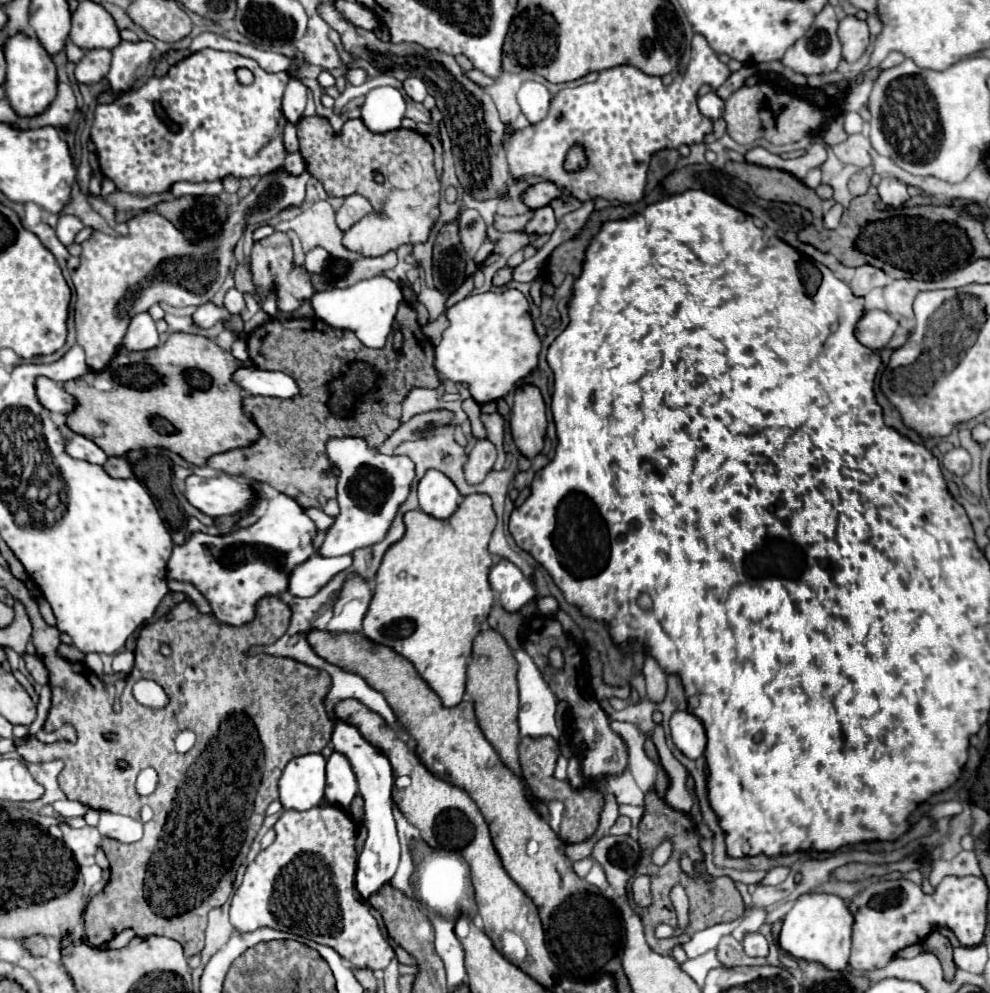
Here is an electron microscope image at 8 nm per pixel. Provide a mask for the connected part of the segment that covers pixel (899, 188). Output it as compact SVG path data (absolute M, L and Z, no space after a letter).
M885 177L881 179L879 183L879 197L885 205L891 205L891 207L901 207L911 195L909 195L909 187L897 179L891 179L891 177Z

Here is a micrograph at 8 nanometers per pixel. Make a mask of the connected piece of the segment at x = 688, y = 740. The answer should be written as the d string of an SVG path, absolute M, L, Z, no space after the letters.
M675 711L671 715L671 737L675 747L689 759L697 759L705 751L705 729L701 721L689 711Z

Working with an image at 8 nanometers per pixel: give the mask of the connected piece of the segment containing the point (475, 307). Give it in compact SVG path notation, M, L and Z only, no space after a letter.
M501 289L497 293L467 295L463 301L447 309L449 327L443 331L443 341L435 347L435 369L455 383L465 383L471 391L471 397L479 403L491 403L503 399L507 393L515 391L517 383L529 377L539 365L539 353L543 347L543 337L533 327L533 317L525 295L517 289Z

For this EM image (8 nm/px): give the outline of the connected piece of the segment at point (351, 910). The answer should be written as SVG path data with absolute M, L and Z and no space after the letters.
M339 805L313 807L309 811L283 811L279 821L275 823L275 841L261 851L255 861L247 867L243 883L235 891L231 899L231 923L237 931L255 931L259 927L271 927L279 931L287 931L299 935L303 939L333 947L341 957L349 959L357 967L367 969L385 969L393 959L395 951L391 943L383 937L377 921L369 913L369 907L357 895L355 887L355 867L357 867L357 851L355 851L355 833L357 823L353 817L341 809Z

